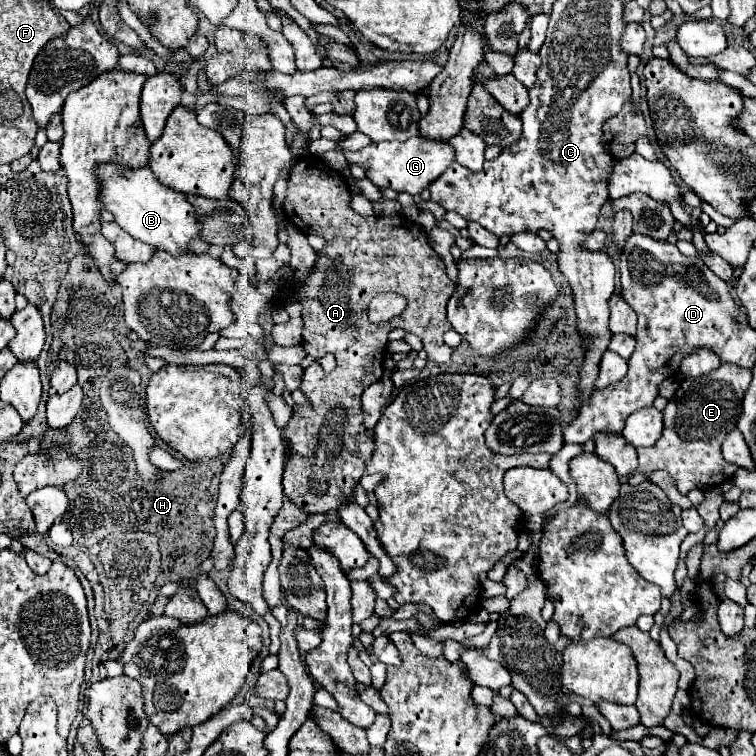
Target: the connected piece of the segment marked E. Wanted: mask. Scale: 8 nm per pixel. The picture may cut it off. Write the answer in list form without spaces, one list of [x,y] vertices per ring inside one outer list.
[[[726,363],[714,369],[714,373],[706,373],[706,377],[682,379],[664,409],[664,431],[660,439],[652,447],[638,447],[636,473],[648,477],[654,471],[666,471],[684,495],[690,489],[714,487],[728,481],[738,467],[724,461],[720,445],[736,427],[738,415],[742,413],[742,397],[750,381],[750,369]]]

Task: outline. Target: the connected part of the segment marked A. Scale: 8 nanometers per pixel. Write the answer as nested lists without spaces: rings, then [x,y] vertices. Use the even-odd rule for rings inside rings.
[[[306,155],[300,157],[294,163],[294,169],[290,169],[288,177],[288,191],[284,201],[284,215],[290,223],[294,223],[302,233],[306,235],[320,235],[326,239],[322,247],[322,257],[316,261],[314,269],[290,285],[290,289],[280,291],[274,299],[276,305],[288,305],[292,301],[298,301],[302,305],[302,319],[304,319],[304,331],[302,331],[302,347],[312,357],[324,357],[326,353],[332,353],[336,357],[336,369],[332,373],[324,373],[320,363],[314,361],[308,369],[302,373],[302,385],[300,391],[306,395],[308,405],[294,405],[292,419],[284,427],[284,439],[290,443],[290,451],[284,465],[282,485],[284,495],[298,505],[304,513],[328,513],[336,511],[342,501],[352,497],[354,485],[360,481],[360,477],[366,473],[366,461],[372,455],[374,441],[368,435],[366,427],[362,425],[362,407],[360,407],[360,395],[366,387],[370,387],[374,381],[378,381],[384,373],[382,367],[382,355],[384,355],[384,343],[388,341],[388,333],[396,327],[404,329],[406,333],[414,333],[422,339],[424,349],[428,353],[428,361],[446,365],[450,361],[452,349],[444,345],[442,335],[450,329],[450,323],[446,321],[446,303],[452,297],[456,283],[452,283],[446,275],[446,265],[440,259],[440,255],[432,249],[428,235],[412,223],[408,217],[362,217],[350,209],[350,189],[348,183],[338,177],[340,173],[330,169],[318,155]],[[382,291],[394,291],[402,297],[406,297],[408,305],[402,311],[402,315],[386,321],[386,323],[372,323],[368,319],[368,305],[370,301],[382,293]]]

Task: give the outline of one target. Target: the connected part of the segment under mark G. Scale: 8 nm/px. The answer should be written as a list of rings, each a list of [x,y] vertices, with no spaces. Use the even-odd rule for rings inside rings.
[[[412,137],[410,141],[384,141],[370,143],[360,151],[344,151],[348,163],[356,163],[366,171],[366,177],[378,187],[390,187],[394,191],[406,191],[410,195],[420,195],[434,179],[438,179],[454,163],[454,147],[448,141],[434,141],[426,137]]]

